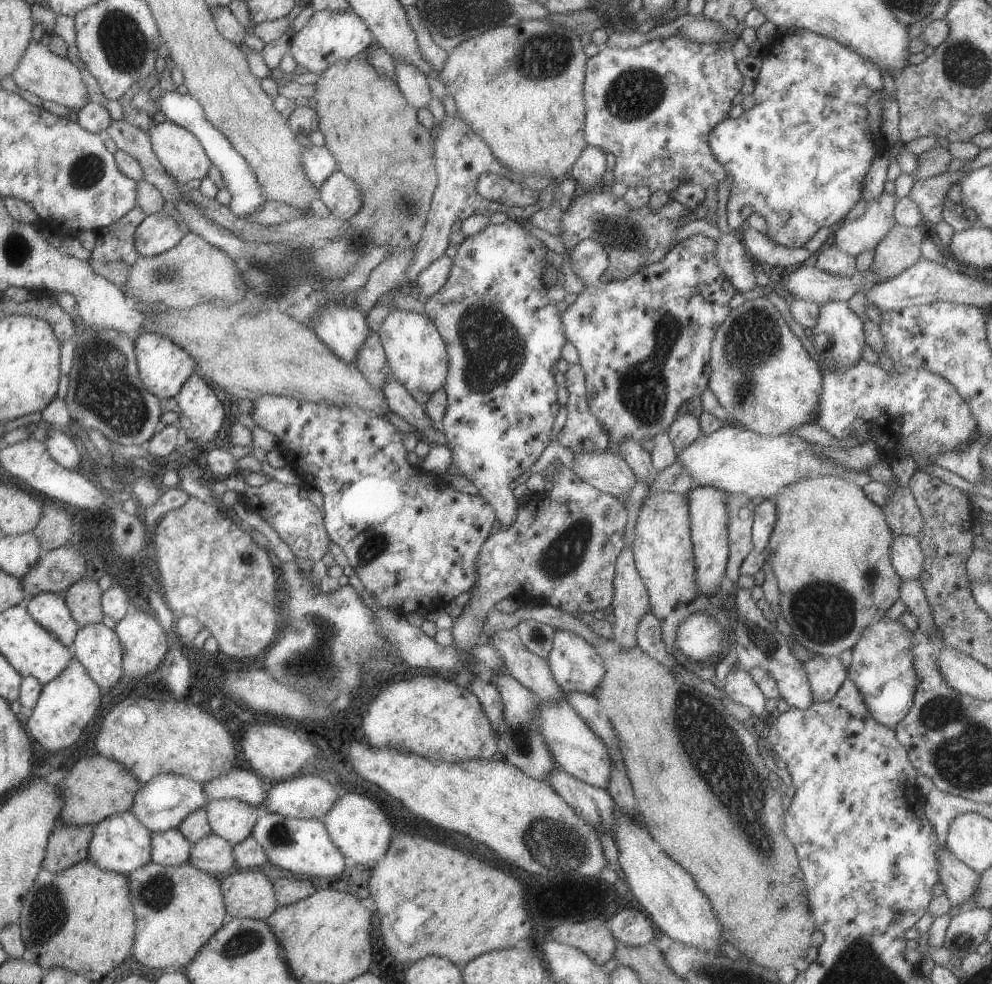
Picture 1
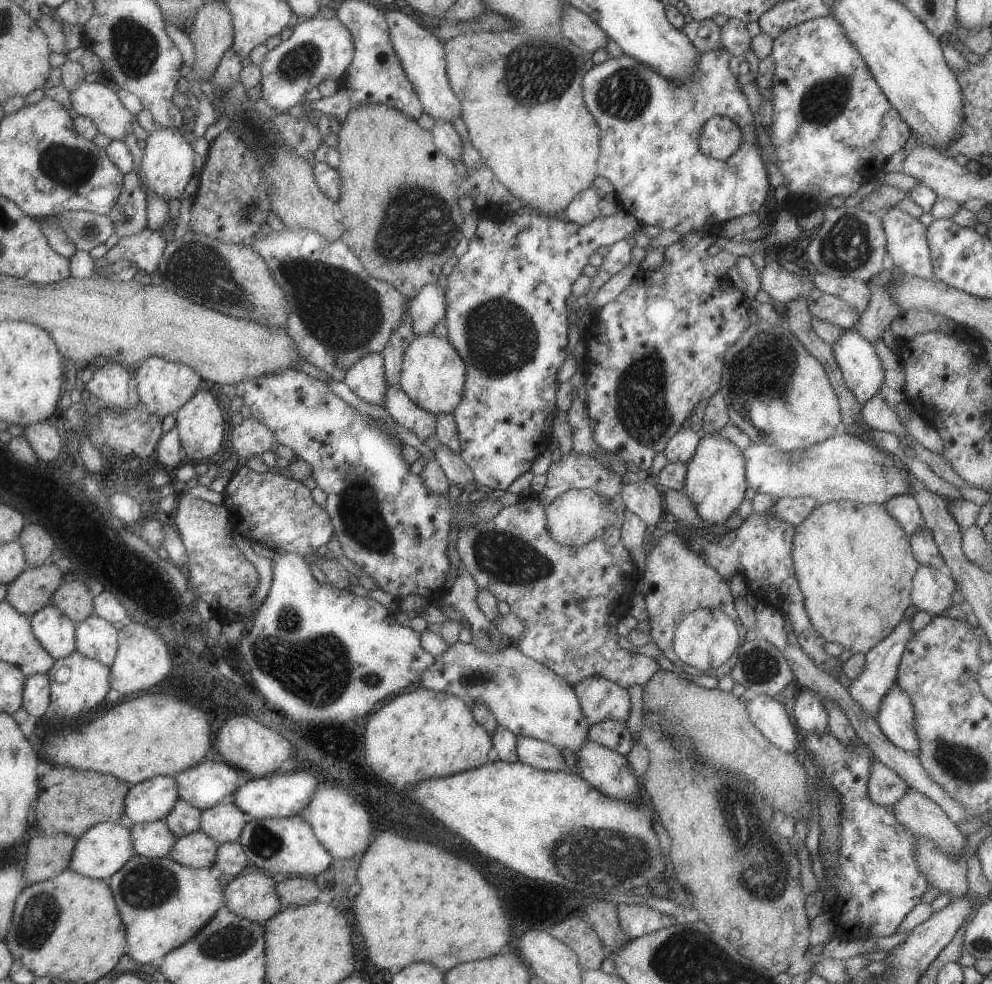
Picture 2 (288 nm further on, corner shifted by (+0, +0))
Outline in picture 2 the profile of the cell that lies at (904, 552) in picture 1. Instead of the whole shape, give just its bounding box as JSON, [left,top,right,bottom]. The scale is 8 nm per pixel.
[911,566,957,616]

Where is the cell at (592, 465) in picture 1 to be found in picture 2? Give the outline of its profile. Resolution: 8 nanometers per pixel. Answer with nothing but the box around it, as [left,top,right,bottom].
[621,478,665,528]

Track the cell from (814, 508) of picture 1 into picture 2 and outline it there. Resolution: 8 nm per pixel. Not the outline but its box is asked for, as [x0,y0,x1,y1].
[793,500,919,654]

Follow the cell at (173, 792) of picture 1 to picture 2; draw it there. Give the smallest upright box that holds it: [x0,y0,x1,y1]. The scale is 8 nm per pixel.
[125,776,179,824]

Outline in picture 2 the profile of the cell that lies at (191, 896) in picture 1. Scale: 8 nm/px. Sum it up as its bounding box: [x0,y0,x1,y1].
[105,854,223,964]

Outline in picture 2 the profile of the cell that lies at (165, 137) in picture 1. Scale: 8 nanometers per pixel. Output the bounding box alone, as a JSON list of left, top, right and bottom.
[139,128,197,202]

